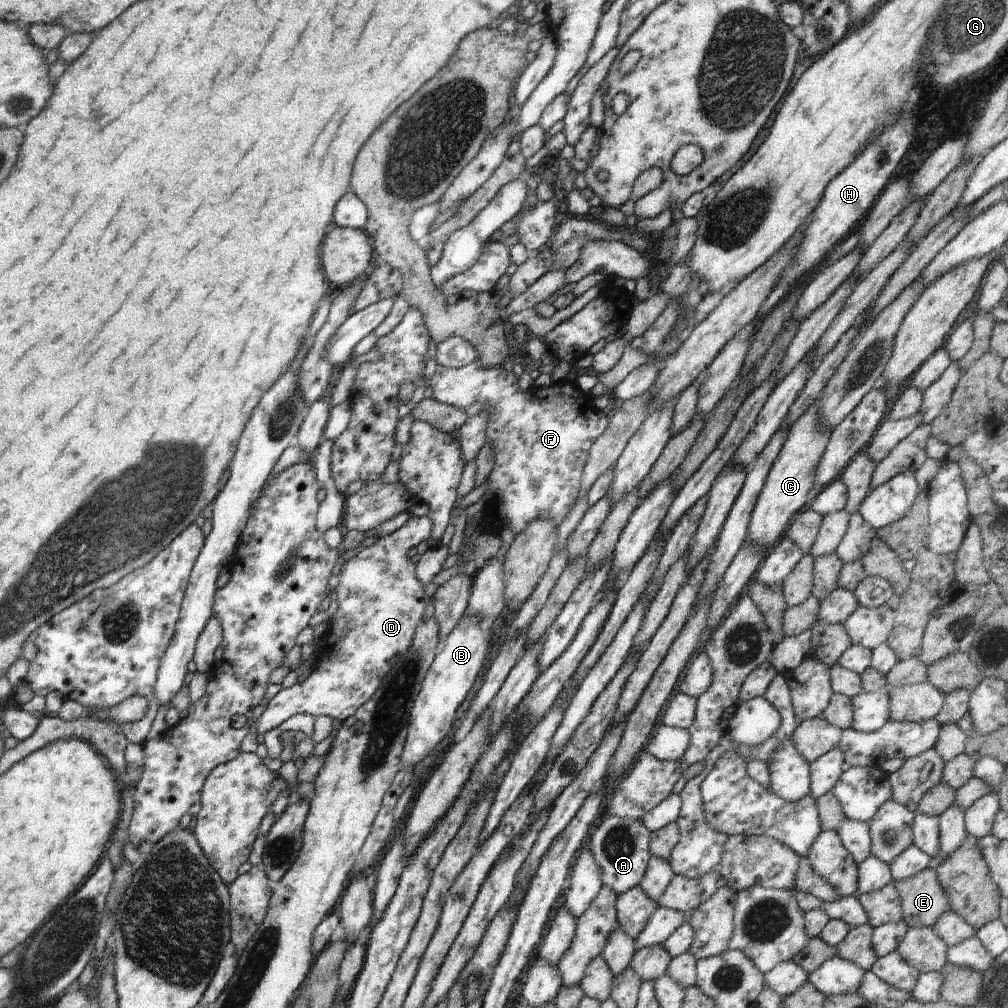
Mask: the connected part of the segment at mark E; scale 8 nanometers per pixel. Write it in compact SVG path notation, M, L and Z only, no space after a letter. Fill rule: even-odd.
M934 867L894 884L900 898L902 921L908 927L934 927L938 918L952 911Z

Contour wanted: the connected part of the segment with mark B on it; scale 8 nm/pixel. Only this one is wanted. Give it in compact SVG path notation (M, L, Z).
M466 612L456 628L442 642L409 716L407 738L401 755L404 766L416 767L416 764L424 760L430 751L448 736L456 711L468 696L474 682L477 682L476 678L482 670L490 642L490 632L483 632L479 622L477 617Z

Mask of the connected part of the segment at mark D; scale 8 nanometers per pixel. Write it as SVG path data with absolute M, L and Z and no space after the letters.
M411 517L404 526L389 536L378 539L375 544L360 550L355 558L348 560L338 572L338 610L329 619L328 629L318 641L318 652L313 671L302 684L298 682L291 688L280 690L268 704L256 723L258 736L280 726L284 721L298 713L314 716L329 716L342 722L351 718L378 691L392 666L407 654L416 633L418 624L432 597L428 586L416 577L416 565L408 557L409 550L422 541L429 541L432 522L427 517Z

